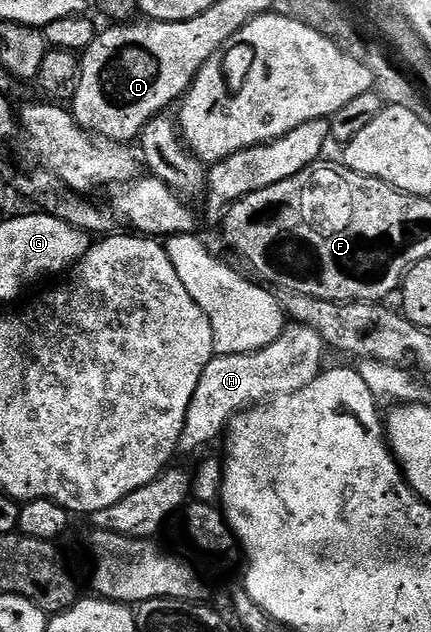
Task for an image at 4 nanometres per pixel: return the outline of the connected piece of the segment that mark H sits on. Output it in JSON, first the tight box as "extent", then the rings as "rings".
{"extent":[179,323,329,453],"rings":[[[291,323],[284,328],[283,334],[269,347],[261,347],[252,353],[221,353],[211,358],[205,371],[201,371],[201,379],[197,379],[197,391],[193,391],[193,399],[189,403],[189,411],[185,415],[185,427],[181,431],[179,449],[191,453],[210,441],[220,440],[221,434],[231,424],[236,413],[242,413],[248,407],[270,402],[281,395],[299,391],[313,379],[317,379],[324,368],[323,356],[329,353],[329,346],[322,335],[312,326]]]}

